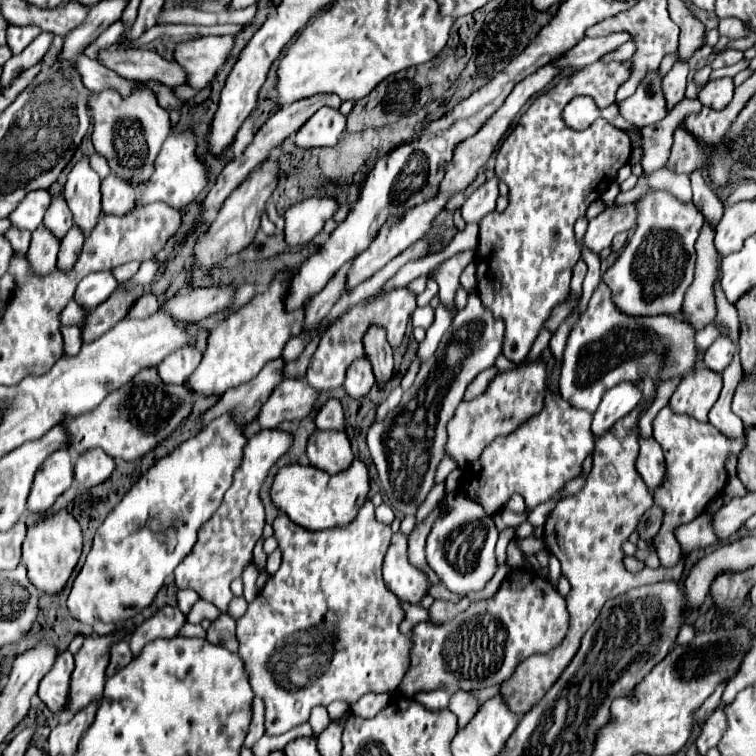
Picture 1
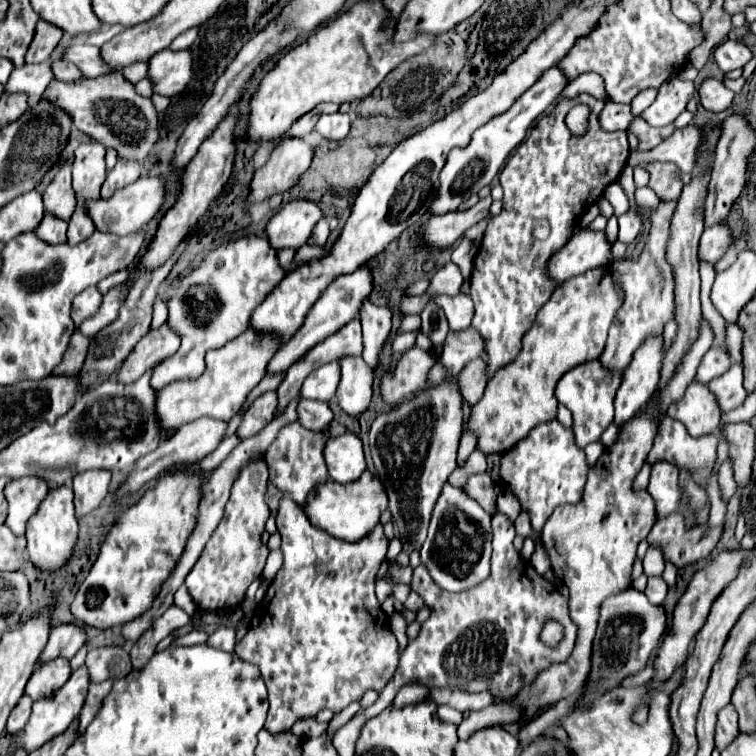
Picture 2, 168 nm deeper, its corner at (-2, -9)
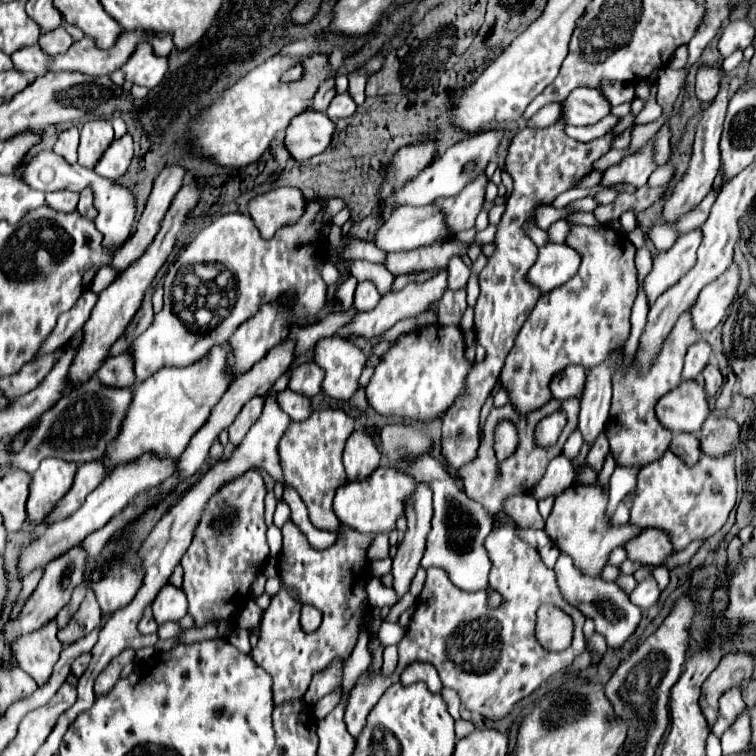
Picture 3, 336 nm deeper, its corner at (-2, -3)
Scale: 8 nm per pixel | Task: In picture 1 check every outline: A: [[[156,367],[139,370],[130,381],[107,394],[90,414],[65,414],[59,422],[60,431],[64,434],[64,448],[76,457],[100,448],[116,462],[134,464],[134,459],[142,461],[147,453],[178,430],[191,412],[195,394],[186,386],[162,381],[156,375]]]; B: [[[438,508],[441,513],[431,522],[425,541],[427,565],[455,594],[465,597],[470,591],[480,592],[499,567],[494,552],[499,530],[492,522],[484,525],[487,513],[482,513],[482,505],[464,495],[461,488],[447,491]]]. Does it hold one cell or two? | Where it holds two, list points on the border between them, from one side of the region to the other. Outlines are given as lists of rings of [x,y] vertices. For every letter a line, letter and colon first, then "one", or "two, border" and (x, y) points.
A: one
B: one

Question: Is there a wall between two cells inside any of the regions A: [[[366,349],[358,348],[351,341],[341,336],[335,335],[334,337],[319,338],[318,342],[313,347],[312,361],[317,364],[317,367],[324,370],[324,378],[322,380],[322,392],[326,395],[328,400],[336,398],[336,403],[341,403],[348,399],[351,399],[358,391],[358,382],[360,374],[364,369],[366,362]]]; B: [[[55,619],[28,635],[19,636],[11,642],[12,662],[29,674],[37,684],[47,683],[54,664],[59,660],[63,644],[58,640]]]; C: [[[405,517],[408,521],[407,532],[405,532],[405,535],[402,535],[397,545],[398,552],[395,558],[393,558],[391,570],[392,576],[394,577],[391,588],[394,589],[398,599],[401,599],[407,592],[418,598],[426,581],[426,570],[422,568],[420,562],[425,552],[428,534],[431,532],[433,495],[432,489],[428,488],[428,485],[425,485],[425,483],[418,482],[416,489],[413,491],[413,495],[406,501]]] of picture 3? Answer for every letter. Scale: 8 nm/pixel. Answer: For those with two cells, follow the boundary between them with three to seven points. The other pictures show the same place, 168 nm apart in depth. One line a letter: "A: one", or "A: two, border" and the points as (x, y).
A: one
B: one
C: two, border (420, 565), (415, 570), (409, 583), (409, 591)

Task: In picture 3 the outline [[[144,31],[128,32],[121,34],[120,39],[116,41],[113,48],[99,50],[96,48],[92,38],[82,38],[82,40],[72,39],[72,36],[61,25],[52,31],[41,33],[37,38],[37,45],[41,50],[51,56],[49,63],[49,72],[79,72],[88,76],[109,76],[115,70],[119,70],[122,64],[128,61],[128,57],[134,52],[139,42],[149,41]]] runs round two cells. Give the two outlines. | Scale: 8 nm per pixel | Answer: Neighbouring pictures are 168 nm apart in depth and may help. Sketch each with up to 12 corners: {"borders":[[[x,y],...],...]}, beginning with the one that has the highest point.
{"borders":[[[61,25],[41,33],[37,45],[50,56],[71,48],[74,39]],[[125,31],[113,48],[92,38],[51,56],[49,72],[109,76],[128,61],[144,31]]]}

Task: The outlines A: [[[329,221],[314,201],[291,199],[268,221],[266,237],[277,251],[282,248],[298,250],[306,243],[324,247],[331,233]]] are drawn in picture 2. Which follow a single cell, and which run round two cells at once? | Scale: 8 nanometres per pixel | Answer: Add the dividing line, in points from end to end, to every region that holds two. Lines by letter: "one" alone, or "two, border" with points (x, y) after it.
A: two, border (324, 217), (315, 224), (307, 242)

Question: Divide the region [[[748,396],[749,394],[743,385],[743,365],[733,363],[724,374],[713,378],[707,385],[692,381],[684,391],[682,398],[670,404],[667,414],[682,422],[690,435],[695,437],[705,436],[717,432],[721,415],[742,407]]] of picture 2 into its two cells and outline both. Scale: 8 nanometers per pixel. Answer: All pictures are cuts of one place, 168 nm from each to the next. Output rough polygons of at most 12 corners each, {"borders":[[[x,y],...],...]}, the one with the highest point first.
{"borders":[[[737,363],[707,387],[722,413],[742,407],[749,396]],[[692,381],[667,414],[700,437],[717,432],[723,413],[707,385]]]}

